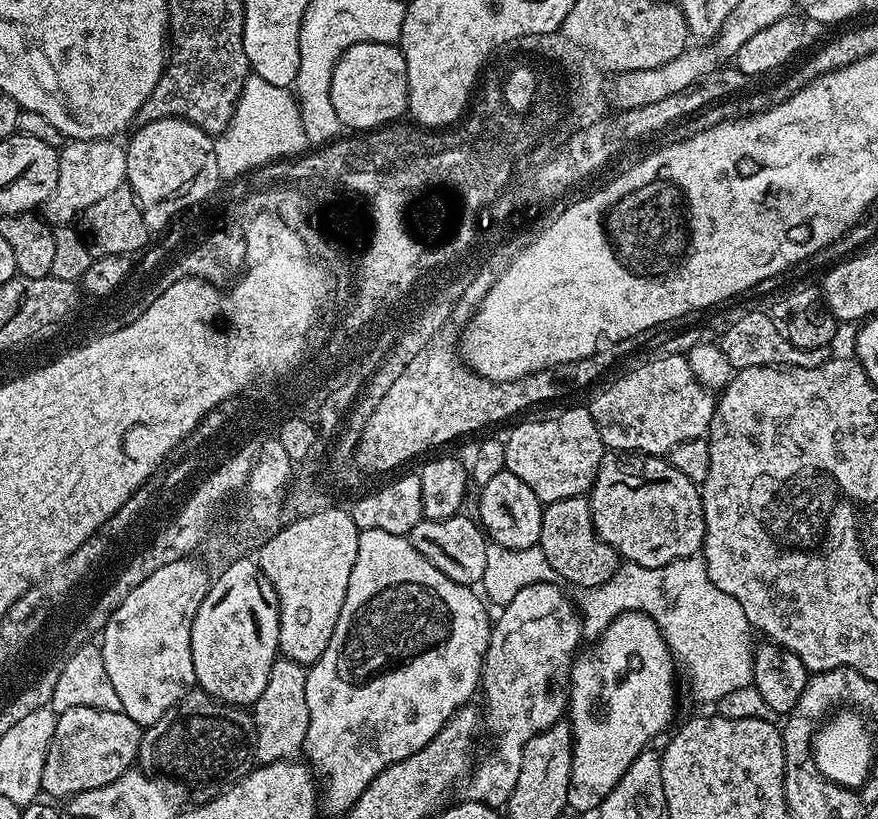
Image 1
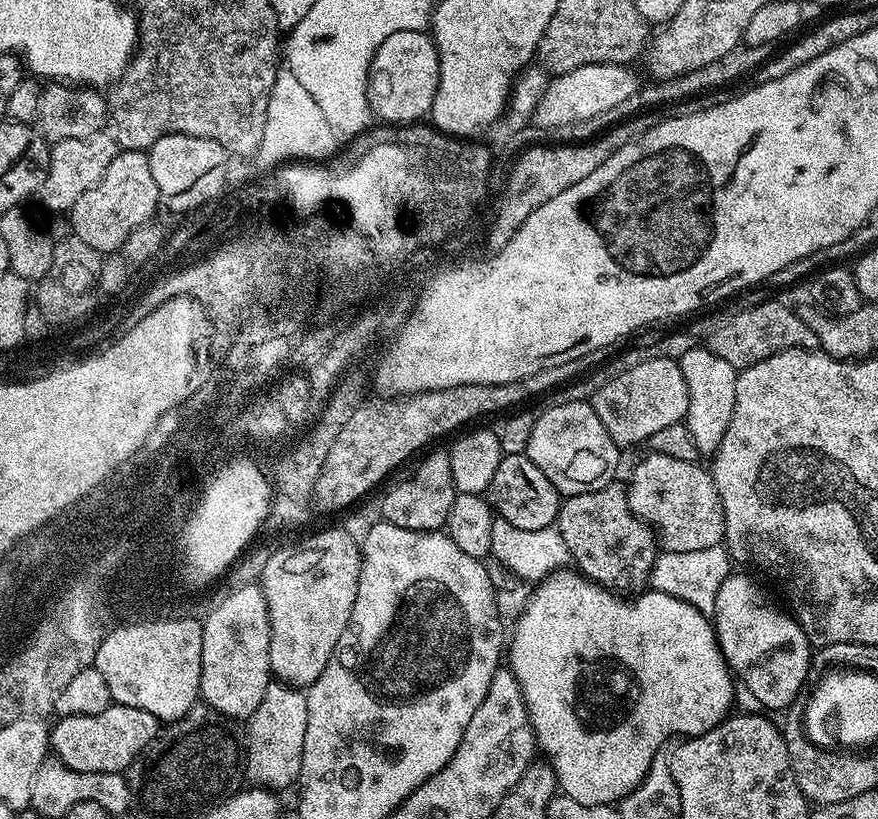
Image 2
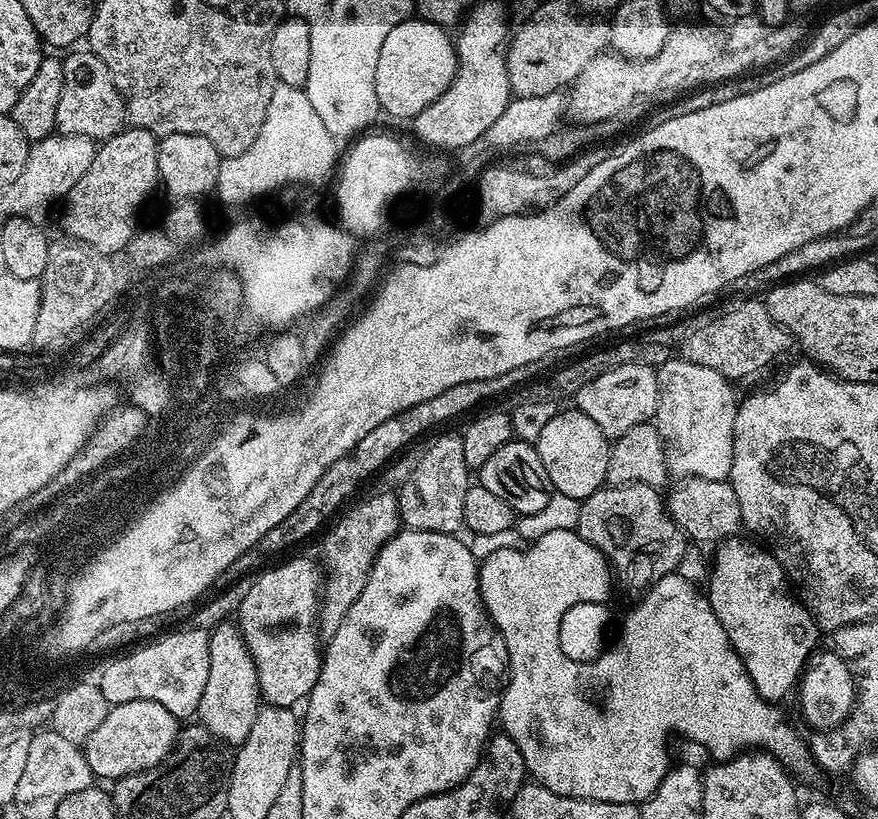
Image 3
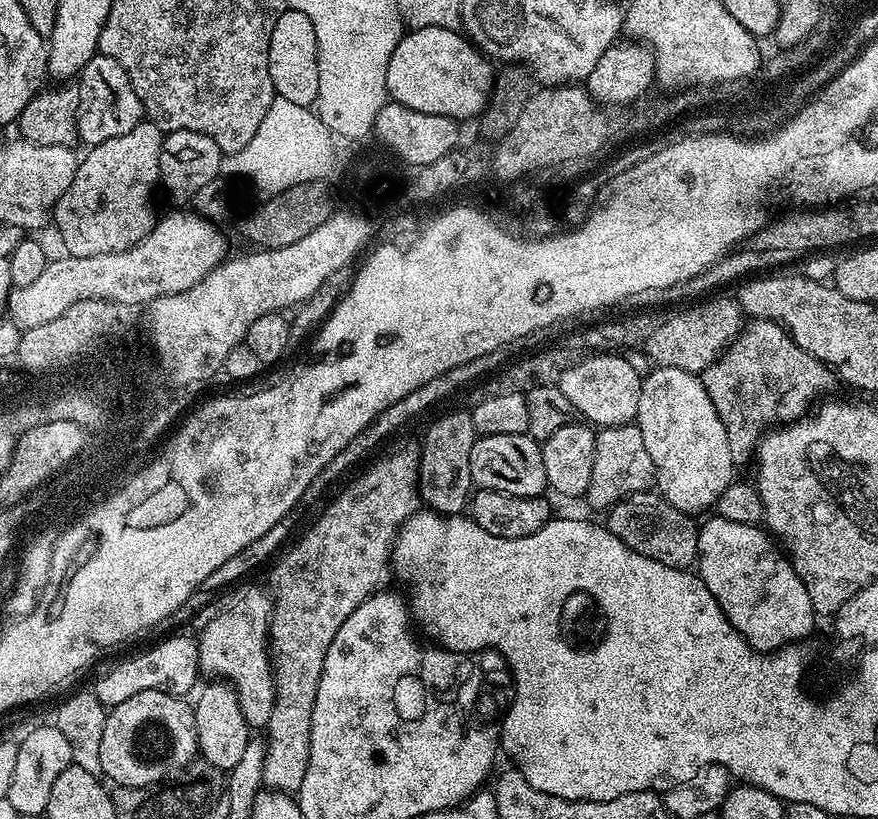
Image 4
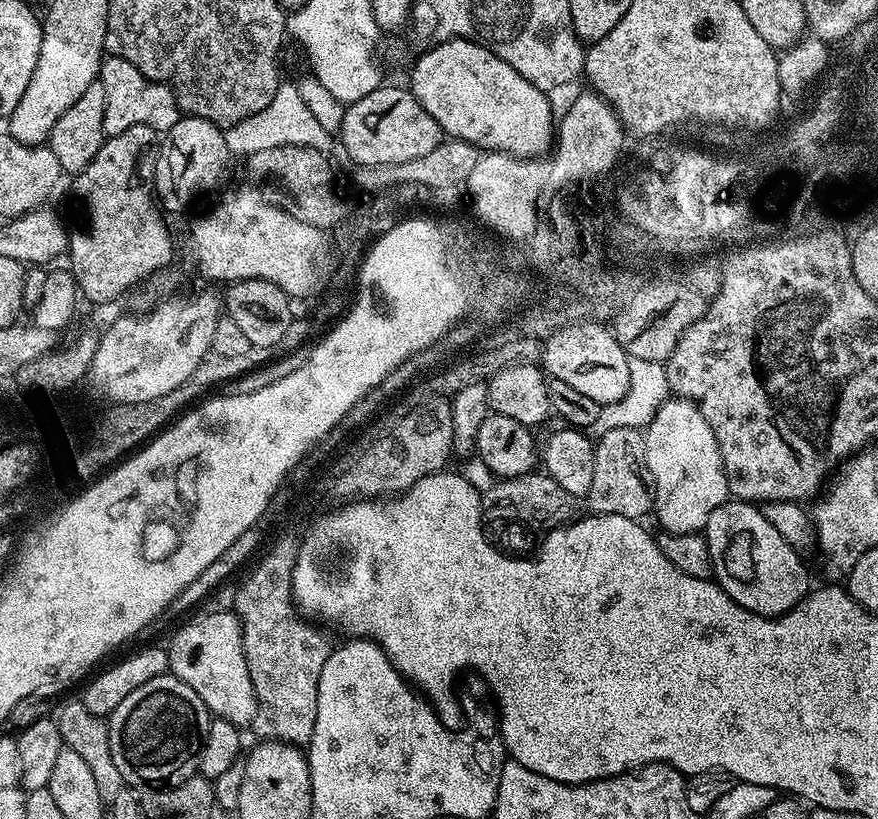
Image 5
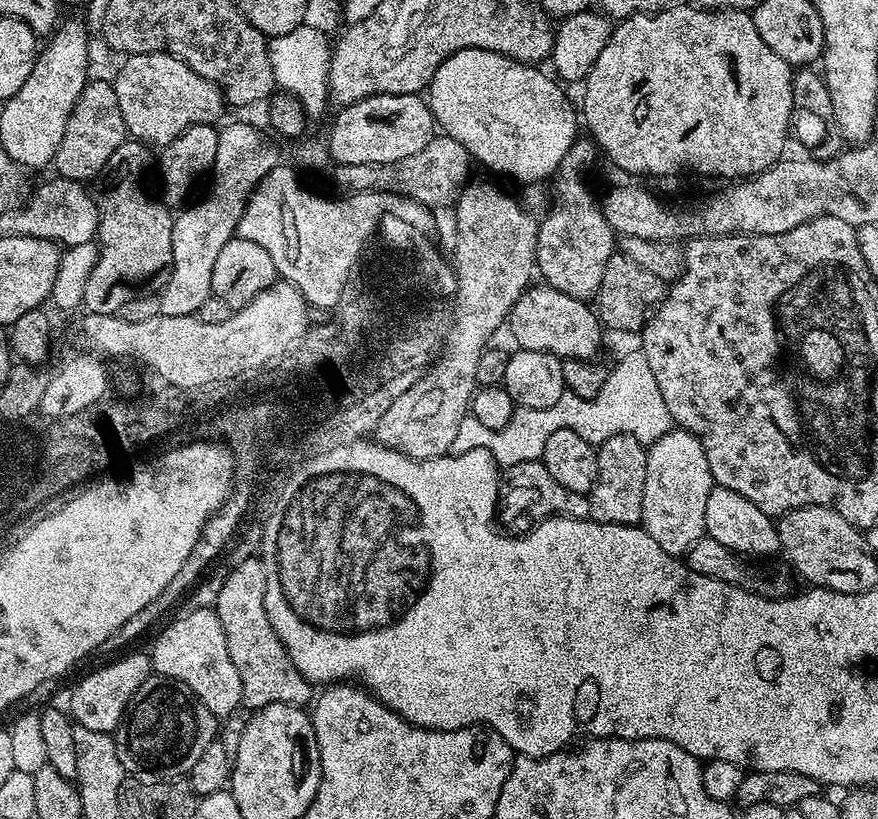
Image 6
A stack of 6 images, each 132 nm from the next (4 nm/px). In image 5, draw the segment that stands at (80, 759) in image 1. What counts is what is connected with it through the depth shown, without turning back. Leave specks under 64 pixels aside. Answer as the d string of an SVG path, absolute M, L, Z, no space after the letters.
M165 674L142 682L138 690L130 690L122 702L107 717L110 734L110 754L114 757L114 766L122 774L128 786L171 786L180 784L186 778L197 775L200 766L200 751L204 745L204 735L208 733L210 713L208 707L177 676Z

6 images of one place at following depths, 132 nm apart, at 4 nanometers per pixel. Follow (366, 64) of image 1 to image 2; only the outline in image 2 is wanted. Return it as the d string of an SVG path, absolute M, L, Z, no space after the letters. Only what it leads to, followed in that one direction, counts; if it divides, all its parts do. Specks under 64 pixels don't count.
M402 30L398 34L390 34L390 38L386 38L386 42L382 42L382 46L378 46L378 50L374 54L372 64L368 67L368 104L372 107L373 113L377 117L380 116L381 121L384 122L416 122L421 118L419 116L427 117L432 111L432 102L434 100L434 94L436 93L436 86L438 78L440 77L440 55L436 52L436 46L432 43L431 35L427 31L411 32L410 30Z

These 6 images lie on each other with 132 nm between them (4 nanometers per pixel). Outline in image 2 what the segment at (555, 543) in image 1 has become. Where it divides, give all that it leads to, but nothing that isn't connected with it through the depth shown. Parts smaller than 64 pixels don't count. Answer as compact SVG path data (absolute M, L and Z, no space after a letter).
M613 482L593 492L567 497L556 515L555 528L560 531L571 563L576 563L575 567L593 584L613 594L636 594L649 583L658 541L652 529L632 513L627 491L618 485Z

